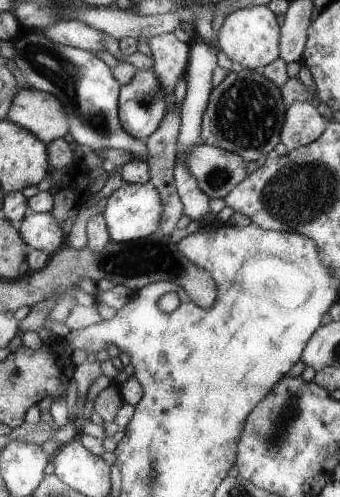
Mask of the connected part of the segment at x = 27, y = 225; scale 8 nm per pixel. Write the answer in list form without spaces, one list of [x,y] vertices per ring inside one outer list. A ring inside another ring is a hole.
[[[50,213],[29,214],[19,223],[22,238],[31,249],[53,256],[63,244],[63,226]]]

